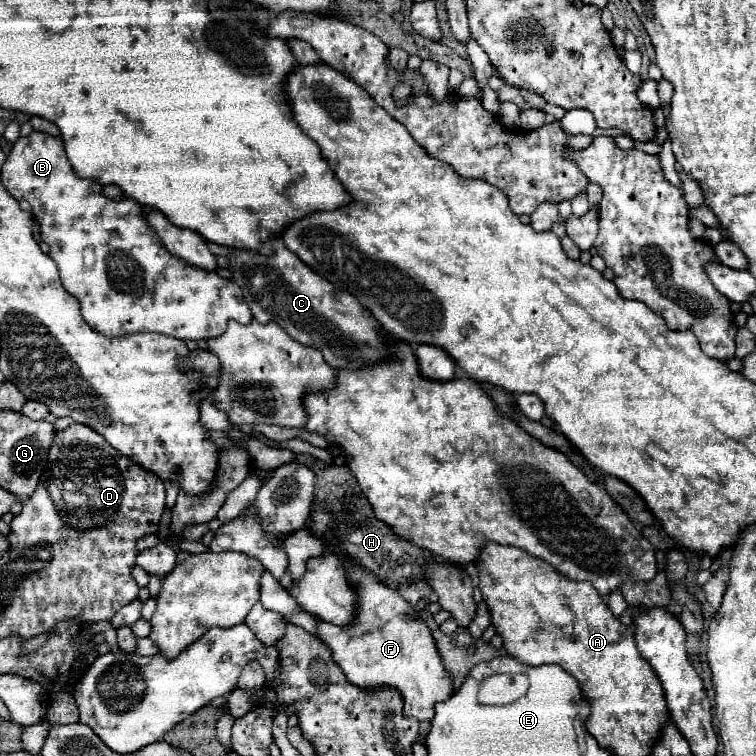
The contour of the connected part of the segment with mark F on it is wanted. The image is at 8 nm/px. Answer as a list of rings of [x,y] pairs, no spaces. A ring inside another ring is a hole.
[[[349,562],[345,568],[357,588],[357,598],[361,600],[357,618],[349,628],[319,622],[319,638],[333,650],[335,664],[345,672],[353,686],[397,688],[403,696],[403,714],[421,722],[431,722],[435,704],[447,700],[453,694],[453,680],[441,664],[431,630],[427,628],[425,620],[417,618],[415,610],[407,600],[401,598],[397,590],[381,584],[371,572],[355,562]]]

